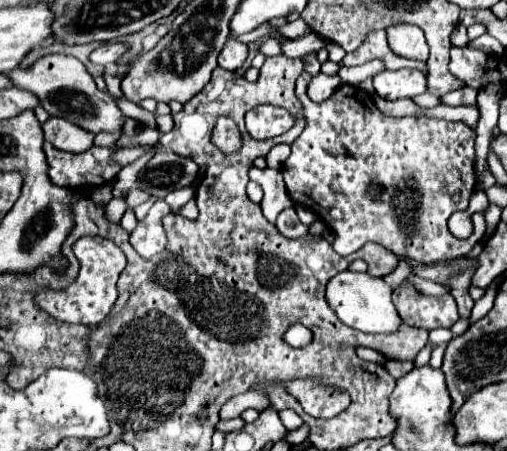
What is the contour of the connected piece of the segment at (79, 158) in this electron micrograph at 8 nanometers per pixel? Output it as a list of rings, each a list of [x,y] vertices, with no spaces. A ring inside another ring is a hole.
[[[45,142],[45,154],[49,162],[49,178],[57,186],[81,188],[81,186],[101,186],[115,178],[121,170],[117,164],[109,162],[113,148],[89,148],[81,154],[69,154],[53,148]]]

